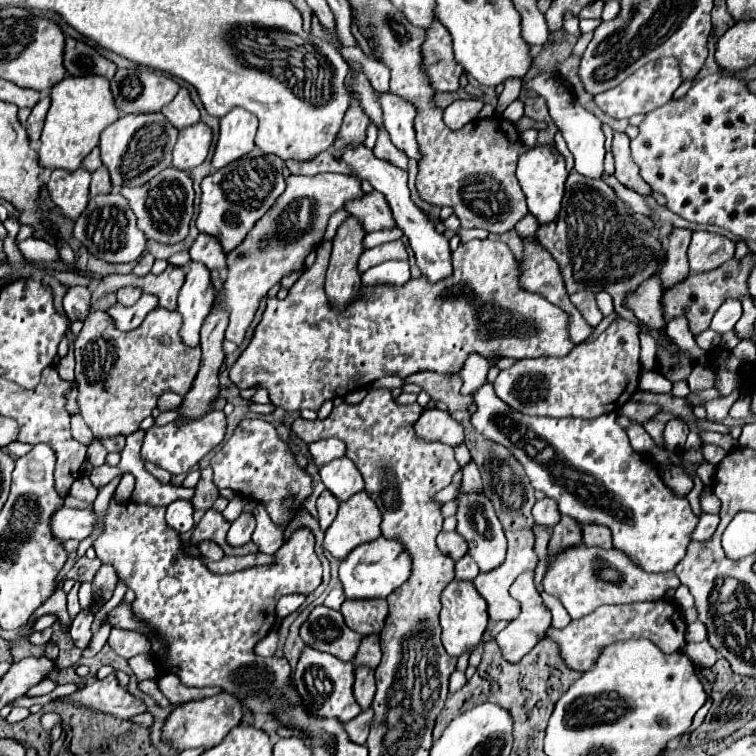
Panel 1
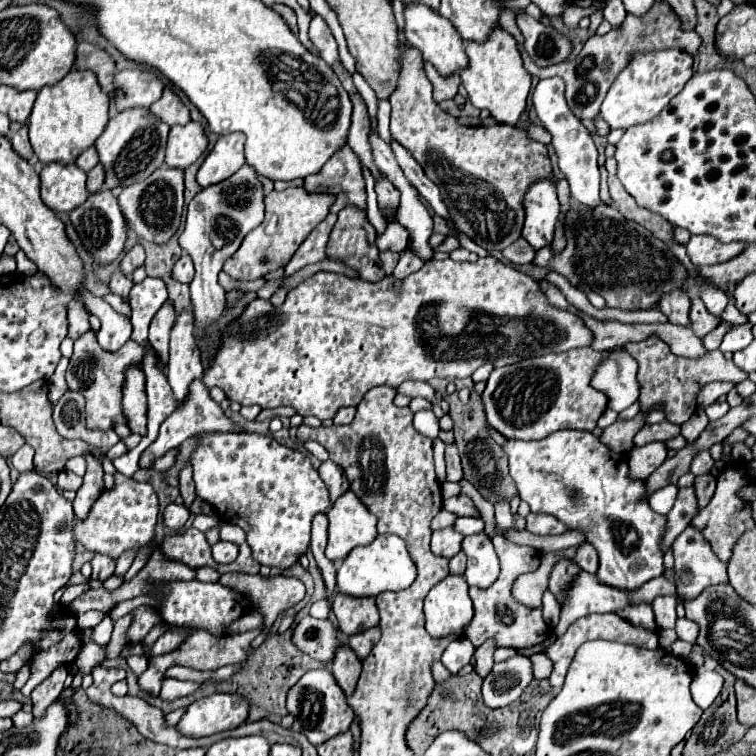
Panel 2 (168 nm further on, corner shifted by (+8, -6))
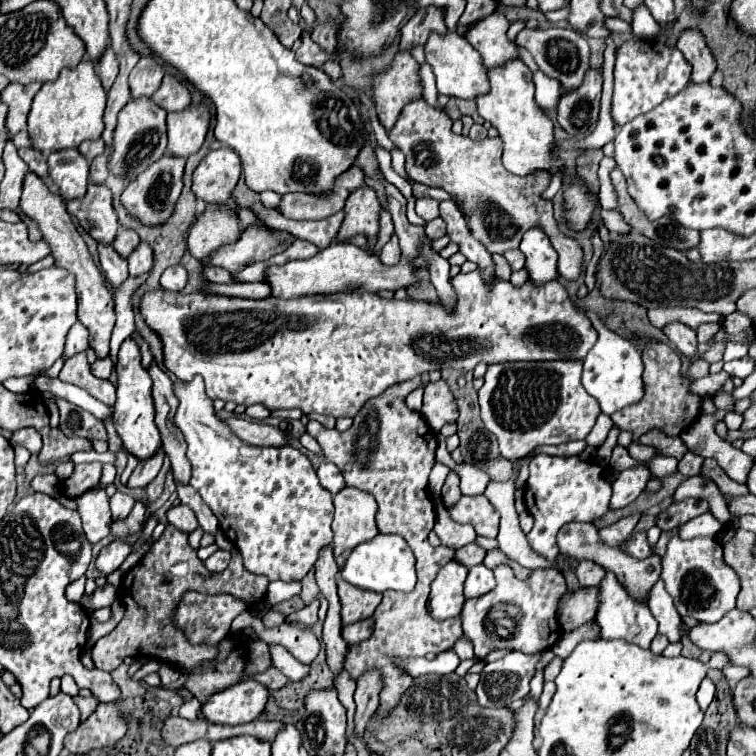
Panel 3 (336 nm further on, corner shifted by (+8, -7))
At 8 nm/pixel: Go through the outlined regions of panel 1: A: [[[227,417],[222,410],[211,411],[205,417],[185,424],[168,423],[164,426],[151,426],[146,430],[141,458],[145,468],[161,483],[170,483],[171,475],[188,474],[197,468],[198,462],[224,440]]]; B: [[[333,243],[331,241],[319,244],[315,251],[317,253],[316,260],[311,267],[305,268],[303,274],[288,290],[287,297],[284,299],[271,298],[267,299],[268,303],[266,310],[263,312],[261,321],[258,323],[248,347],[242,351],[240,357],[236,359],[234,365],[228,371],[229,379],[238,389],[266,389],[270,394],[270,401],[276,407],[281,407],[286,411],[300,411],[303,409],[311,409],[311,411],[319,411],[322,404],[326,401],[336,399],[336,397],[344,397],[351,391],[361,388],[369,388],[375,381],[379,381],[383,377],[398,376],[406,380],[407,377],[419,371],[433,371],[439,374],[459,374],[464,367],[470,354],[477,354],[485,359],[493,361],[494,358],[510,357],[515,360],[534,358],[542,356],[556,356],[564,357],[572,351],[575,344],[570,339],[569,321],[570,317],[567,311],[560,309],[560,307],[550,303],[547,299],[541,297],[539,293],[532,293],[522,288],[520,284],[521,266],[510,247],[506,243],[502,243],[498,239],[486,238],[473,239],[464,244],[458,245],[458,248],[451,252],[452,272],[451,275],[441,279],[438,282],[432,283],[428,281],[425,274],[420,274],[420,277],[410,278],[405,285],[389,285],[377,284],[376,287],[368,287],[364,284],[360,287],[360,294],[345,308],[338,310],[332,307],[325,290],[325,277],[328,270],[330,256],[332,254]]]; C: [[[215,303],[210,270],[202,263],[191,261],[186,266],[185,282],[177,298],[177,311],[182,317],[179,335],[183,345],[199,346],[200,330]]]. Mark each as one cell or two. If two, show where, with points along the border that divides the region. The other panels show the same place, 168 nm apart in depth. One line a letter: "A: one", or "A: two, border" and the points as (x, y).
A: two, border (145, 462), (148, 461), (156, 464), (171, 474)
B: one
C: one

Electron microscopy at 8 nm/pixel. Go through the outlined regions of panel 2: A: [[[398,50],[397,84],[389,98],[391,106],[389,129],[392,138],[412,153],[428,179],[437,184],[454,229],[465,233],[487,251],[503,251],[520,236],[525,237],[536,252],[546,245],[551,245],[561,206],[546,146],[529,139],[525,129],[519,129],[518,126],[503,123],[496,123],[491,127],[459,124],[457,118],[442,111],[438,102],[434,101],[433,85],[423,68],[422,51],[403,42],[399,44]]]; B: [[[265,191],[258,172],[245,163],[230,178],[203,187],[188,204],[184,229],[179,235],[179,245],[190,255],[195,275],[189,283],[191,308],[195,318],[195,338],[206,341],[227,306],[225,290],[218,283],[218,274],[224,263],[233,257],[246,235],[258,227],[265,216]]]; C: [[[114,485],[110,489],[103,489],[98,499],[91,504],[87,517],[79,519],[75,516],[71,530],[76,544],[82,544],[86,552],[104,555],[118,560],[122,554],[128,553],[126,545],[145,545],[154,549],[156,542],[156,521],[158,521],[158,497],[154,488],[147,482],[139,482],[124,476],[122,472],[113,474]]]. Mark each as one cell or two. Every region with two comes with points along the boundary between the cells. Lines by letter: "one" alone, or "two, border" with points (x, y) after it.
A: two, border (552, 179), (550, 177), (535, 178), (525, 187), (521, 200), (524, 210), (522, 235)
B: one
C: one

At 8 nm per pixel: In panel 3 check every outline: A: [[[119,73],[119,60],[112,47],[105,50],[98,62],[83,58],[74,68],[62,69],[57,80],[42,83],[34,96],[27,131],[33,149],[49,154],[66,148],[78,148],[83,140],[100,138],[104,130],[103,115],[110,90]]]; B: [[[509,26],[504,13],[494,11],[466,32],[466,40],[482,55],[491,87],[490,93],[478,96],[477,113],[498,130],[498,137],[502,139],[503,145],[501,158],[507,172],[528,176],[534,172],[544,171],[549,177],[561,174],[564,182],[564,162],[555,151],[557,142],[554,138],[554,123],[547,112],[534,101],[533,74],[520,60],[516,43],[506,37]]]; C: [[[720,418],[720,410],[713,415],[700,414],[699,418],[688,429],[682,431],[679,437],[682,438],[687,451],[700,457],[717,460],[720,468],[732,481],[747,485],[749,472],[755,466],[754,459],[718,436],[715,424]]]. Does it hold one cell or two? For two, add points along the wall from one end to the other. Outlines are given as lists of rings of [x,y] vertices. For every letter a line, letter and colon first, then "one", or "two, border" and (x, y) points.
A: two, border (94, 63), (96, 75), (106, 91)
B: two, border (519, 59), (512, 59), (503, 66), (489, 67), (487, 69)
C: one

